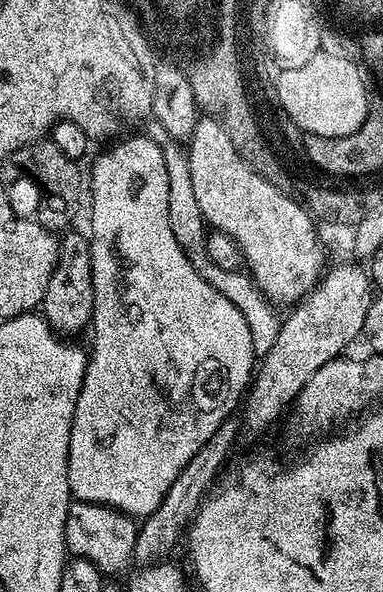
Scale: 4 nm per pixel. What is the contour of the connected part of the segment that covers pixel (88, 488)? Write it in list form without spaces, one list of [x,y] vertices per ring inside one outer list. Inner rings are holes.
[[[125,136],[114,141],[110,150],[105,150],[93,162],[93,215],[89,218],[89,251],[91,252],[91,268],[93,269],[93,287],[95,288],[95,304],[93,305],[93,350],[88,351],[83,376],[83,388],[79,392],[79,400],[75,404],[75,416],[69,441],[69,492],[78,503],[95,506],[108,506],[110,510],[120,510],[130,516],[148,516],[159,508],[164,494],[174,484],[188,461],[211,439],[219,424],[238,409],[247,387],[255,373],[255,355],[247,321],[238,308],[227,300],[226,296],[199,276],[192,267],[191,260],[179,246],[179,240],[171,232],[171,224],[167,220],[167,196],[169,181],[167,168],[163,160],[163,152],[159,144],[144,136]]]

